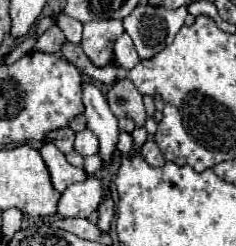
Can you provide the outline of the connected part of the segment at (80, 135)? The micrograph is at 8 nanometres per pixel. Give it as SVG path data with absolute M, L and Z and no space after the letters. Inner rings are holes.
M91 130L77 132L77 136L75 136L75 150L77 150L81 156L93 156L93 154L97 154L97 152L99 152L97 136L95 136Z

